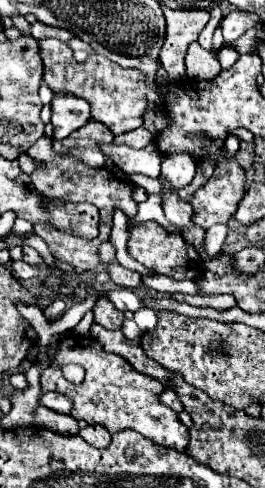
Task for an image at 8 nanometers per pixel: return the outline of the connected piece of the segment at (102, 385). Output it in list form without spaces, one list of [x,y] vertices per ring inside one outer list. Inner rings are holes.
[[[65,336],[59,340],[59,346],[53,356],[53,364],[43,370],[41,374],[41,390],[43,392],[59,392],[73,402],[71,416],[77,420],[85,420],[87,424],[101,424],[111,434],[131,428],[141,432],[145,438],[153,440],[155,444],[173,448],[183,452],[189,442],[187,428],[179,422],[177,412],[167,408],[159,402],[157,394],[163,392],[163,384],[157,378],[151,378],[143,372],[137,372],[125,358],[105,352],[103,346],[87,336]],[[63,364],[79,364],[85,368],[85,380],[81,384],[71,384],[65,376],[61,366]]]

